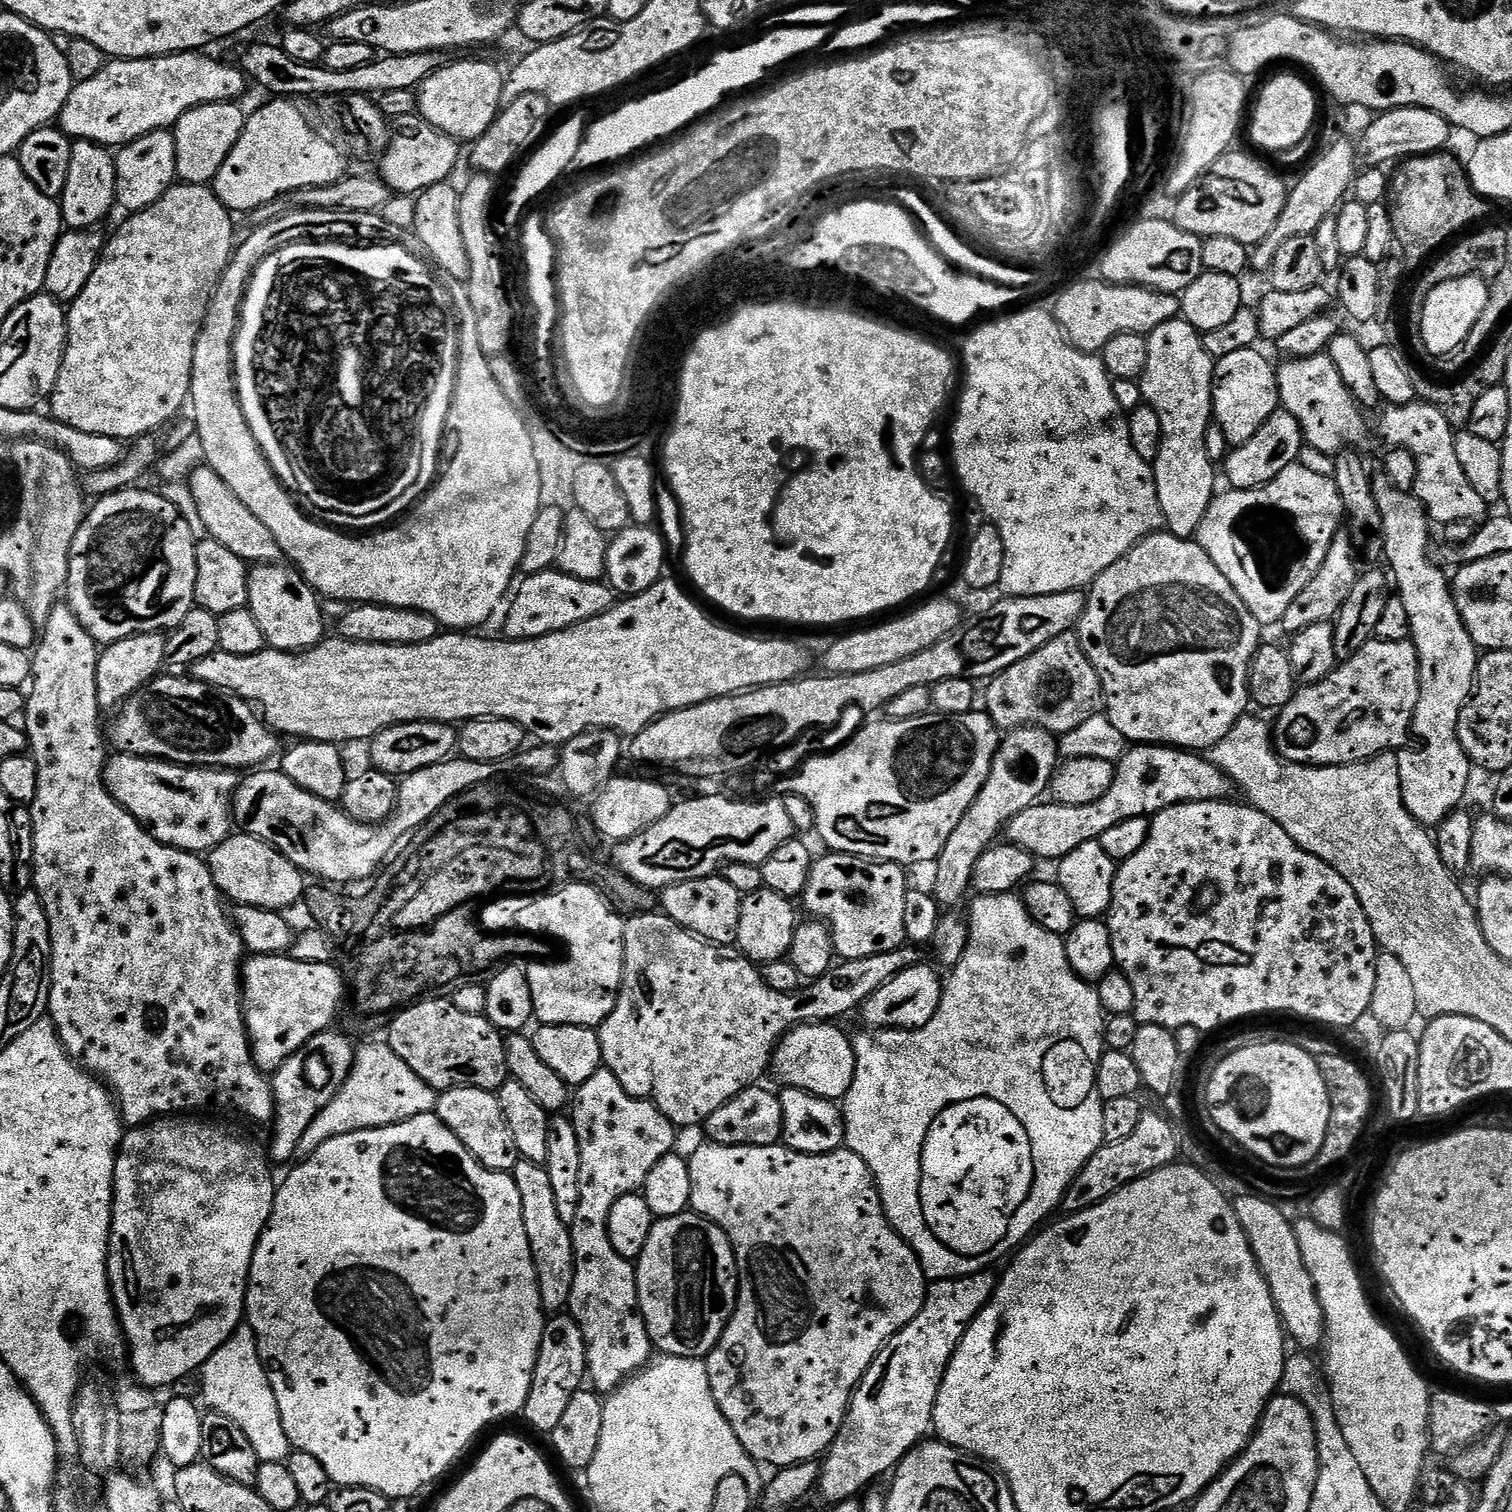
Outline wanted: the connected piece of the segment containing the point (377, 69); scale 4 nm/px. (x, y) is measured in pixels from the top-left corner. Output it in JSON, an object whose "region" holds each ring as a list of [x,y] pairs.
{"region":[[[275,43],[252,44],[241,54],[240,61],[238,61],[239,67],[251,83],[253,80],[258,87],[272,92],[268,94],[276,98],[301,98],[300,96],[351,98],[392,90],[416,90],[426,78],[433,76],[448,63],[450,63],[450,56],[447,52],[423,52],[409,56],[384,54],[373,59],[372,63],[366,66],[358,66],[358,70],[330,70],[324,67],[323,63],[294,62],[294,58],[290,58],[290,54],[283,52]]]}

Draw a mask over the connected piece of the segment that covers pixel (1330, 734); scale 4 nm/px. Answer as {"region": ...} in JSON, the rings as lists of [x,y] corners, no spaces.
{"region":[[[1371,639],[1362,650],[1358,650],[1348,660],[1342,660],[1337,663],[1336,668],[1322,682],[1314,682],[1305,688],[1297,687],[1296,692],[1286,702],[1286,706],[1279,709],[1280,716],[1274,720],[1274,743],[1276,751],[1285,762],[1290,764],[1315,764],[1317,766],[1335,766],[1337,764],[1359,764],[1363,761],[1373,759],[1381,754],[1391,753],[1393,750],[1399,750],[1409,743],[1412,730],[1412,715],[1418,706],[1418,694],[1420,693],[1420,671],[1418,670],[1418,656],[1416,648],[1411,639],[1402,642],[1386,642],[1385,640]]]}

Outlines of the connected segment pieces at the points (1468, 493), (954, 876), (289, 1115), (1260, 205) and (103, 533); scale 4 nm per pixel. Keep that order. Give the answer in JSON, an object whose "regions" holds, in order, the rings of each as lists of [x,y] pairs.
{"regions":[[[[1413,402],[1397,404],[1383,409],[1380,416],[1380,436],[1385,445],[1393,448],[1405,448],[1414,454],[1416,463],[1416,481],[1412,487],[1416,500],[1423,504],[1424,513],[1433,525],[1471,524],[1483,521],[1489,515],[1490,504],[1470,486],[1462,466],[1458,463],[1458,454],[1454,451],[1456,432],[1450,422],[1432,404]]],[[[1014,728],[1001,739],[990,766],[990,774],[970,810],[962,814],[962,822],[954,826],[954,834],[946,838],[946,846],[934,862],[936,877],[930,891],[941,909],[952,910],[964,900],[964,895],[972,888],[974,866],[987,848],[1001,839],[1002,833],[1015,816],[1022,814],[1049,791],[1058,767],[1058,740],[1055,735],[1041,728]]],[[[336,1031],[319,1032],[314,1038],[307,1040],[298,1051],[290,1054],[290,1058],[286,1058],[286,1062],[282,1062],[282,1066],[271,1073],[272,1097],[276,1103],[276,1111],[270,1125],[270,1160],[273,1165],[293,1163],[292,1156],[295,1157],[298,1153],[298,1142],[302,1142],[302,1134],[306,1134],[310,1122],[314,1122],[316,1115],[336,1097],[350,1074],[357,1049],[352,1048],[351,1042]]],[[[1229,150],[1209,166],[1175,201],[1174,223],[1182,230],[1201,238],[1217,236],[1234,238],[1249,246],[1261,244],[1274,230],[1278,214],[1282,214],[1286,184],[1264,164],[1244,152]]],[[[133,486],[125,488],[123,492],[112,492],[108,496],[101,496],[95,501],[96,504],[87,509],[84,521],[80,524],[78,534],[74,534],[74,542],[70,550],[68,559],[68,582],[66,585],[66,603],[71,608],[72,613],[82,622],[82,626],[89,634],[96,639],[97,645],[107,646],[119,640],[128,639],[134,635],[142,635],[144,632],[167,633],[169,630],[177,628],[190,614],[190,610],[196,604],[196,578],[198,568],[196,566],[196,545],[198,538],[190,530],[186,518],[166,498],[159,492],[143,492],[143,487]]]]}

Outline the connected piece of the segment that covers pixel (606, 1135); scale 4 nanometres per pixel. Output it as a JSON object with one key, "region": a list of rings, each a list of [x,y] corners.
{"region":[[[601,1067],[586,1083],[575,1089],[570,1104],[570,1119],[578,1134],[578,1150],[582,1150],[582,1174],[578,1194],[578,1214],[570,1225],[572,1245],[574,1246],[574,1286],[570,1290],[567,1311],[577,1320],[586,1342],[587,1379],[591,1387],[600,1394],[611,1394],[629,1377],[635,1376],[653,1359],[652,1340],[638,1314],[638,1286],[636,1285],[636,1265],[633,1261],[623,1260],[610,1246],[608,1219],[610,1209],[618,1198],[639,1193],[646,1182],[646,1174],[654,1170],[654,1162],[673,1151],[676,1144],[677,1125],[665,1118],[649,1100],[639,1100],[630,1094],[614,1078],[610,1069]]]}

